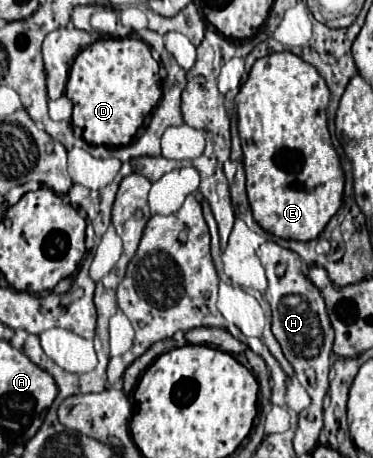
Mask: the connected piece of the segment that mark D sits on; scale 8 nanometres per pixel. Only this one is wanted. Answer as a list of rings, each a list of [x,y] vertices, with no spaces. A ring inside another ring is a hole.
[[[103,37],[85,47],[73,61],[69,71],[69,81],[65,95],[73,103],[73,125],[81,129],[83,139],[89,145],[105,145],[105,147],[121,147],[127,145],[137,129],[145,123],[157,101],[161,99],[161,77],[159,63],[151,57],[151,49],[139,37]]]

